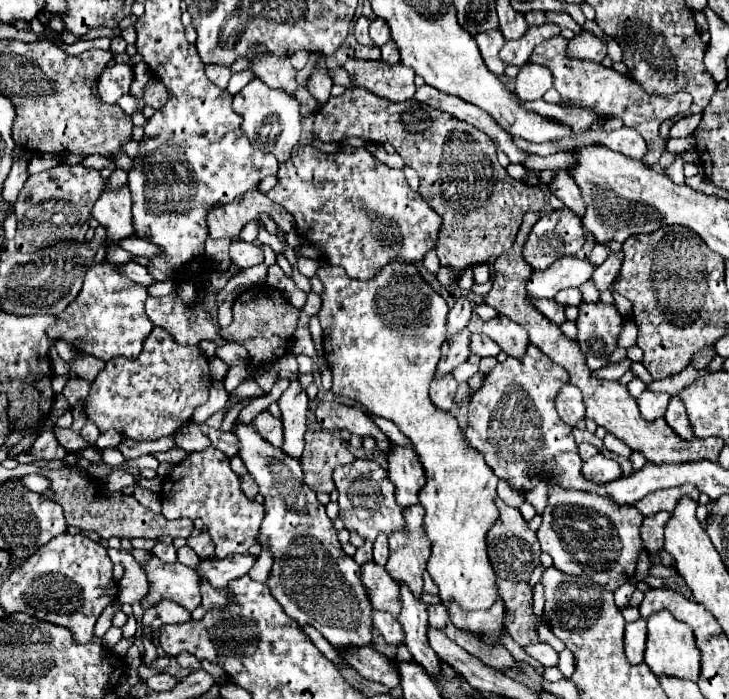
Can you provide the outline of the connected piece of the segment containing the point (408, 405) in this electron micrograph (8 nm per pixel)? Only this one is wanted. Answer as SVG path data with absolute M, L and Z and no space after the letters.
M393 261L391 265L381 267L375 277L367 281L351 279L343 267L321 267L317 277L323 283L323 305L317 317L323 329L323 355L333 371L331 391L365 405L365 409L377 417L393 421L411 441L427 477L425 487L419 491L419 503L425 507L423 529L433 545L427 571L439 587L439 597L451 617L451 623L455 623L461 631L479 635L485 643L499 643L505 633L503 619L507 613L503 599L499 599L497 575L487 559L487 533L499 521L499 509L495 505L499 477L491 471L491 467L487 467L479 451L467 447L459 421L451 413L439 411L429 399L429 379L433 379L439 363L449 307L445 299L419 275L417 265L413 263Z

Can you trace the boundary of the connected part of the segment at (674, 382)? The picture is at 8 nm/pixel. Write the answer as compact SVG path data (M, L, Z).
M687 367L687 369L683 369L679 375L675 375L675 377L667 377L667 379L663 379L663 381L653 381L649 387L651 387L651 391L663 391L663 393L669 393L669 395L675 395L675 393L679 393L693 377L697 377L699 373L705 373L705 371L697 371L697 369L693 369L693 367Z

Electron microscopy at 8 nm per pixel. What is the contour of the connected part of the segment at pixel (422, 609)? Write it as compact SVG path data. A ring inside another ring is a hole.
M399 583L399 595L403 595L403 611L399 613L399 623L403 627L405 645L409 647L413 661L423 665L429 675L437 677L441 671L441 661L431 651L431 645L427 643L427 605L411 595L403 583Z

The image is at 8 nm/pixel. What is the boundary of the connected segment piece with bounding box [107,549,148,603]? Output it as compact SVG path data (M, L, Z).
M107 549L107 555L113 563L121 563L125 569L123 579L119 581L119 601L121 603L135 603L141 601L148 592L147 577L138 563L135 563L131 551Z

